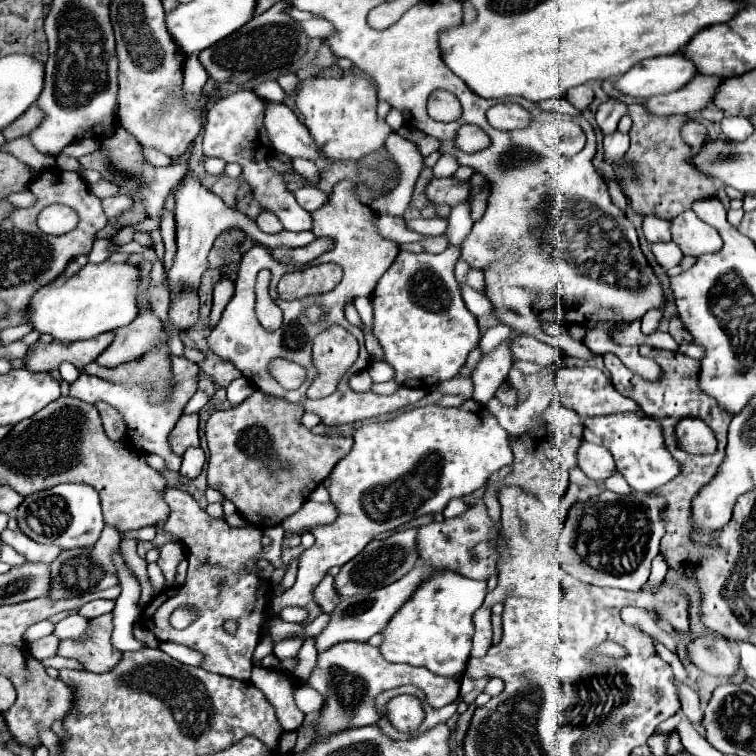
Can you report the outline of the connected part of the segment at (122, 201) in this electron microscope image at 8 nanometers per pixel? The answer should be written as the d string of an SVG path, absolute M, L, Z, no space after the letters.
M112 196L112 198L102 198L102 206L104 206L104 214L108 216L108 224L114 228L114 234L116 234L120 230L120 226L116 224L116 216L132 208L132 200L126 196Z

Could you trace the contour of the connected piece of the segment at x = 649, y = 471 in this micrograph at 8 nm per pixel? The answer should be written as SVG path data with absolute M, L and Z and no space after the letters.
M624 412L624 414L588 418L584 422L584 440L610 450L618 472L636 492L650 492L654 488L660 488L662 484L670 482L674 476L680 474L680 464L664 448L660 424L648 418L646 414L642 416L638 412Z

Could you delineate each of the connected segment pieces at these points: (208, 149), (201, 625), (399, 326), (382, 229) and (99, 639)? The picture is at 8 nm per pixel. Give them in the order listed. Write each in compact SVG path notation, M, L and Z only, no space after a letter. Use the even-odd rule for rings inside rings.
M240 90L232 96L220 98L214 106L208 106L206 112L206 126L204 126L204 156L206 158L222 158L224 162L236 162L242 166L242 178L248 182L252 190L252 198L262 210L274 212L282 226L286 230L310 230L312 228L312 216L306 212L294 198L294 194L286 188L286 182L280 172L270 168L268 156L274 152L272 142L268 140L266 128L264 128L264 110L266 102L258 98L250 90ZM278 192L284 196L278 196Z
M164 488L162 500L170 506L170 516L162 530L186 546L190 566L186 582L182 586L162 590L156 600L142 612L142 622L160 642L176 642L200 650L204 654L202 668L222 676L249 680L253 653L256 644L260 642L260 632L266 622L266 608L270 604L270 582L260 578L256 570L258 554L262 552L262 532L258 528L232 528L224 518L208 516L188 492L178 488ZM222 578L226 578L226 586L220 586ZM186 604L196 610L198 618L186 630L176 630L170 624L170 614L178 606ZM228 618L238 620L236 634L224 632L222 624Z
M448 246L440 254L400 252L372 294L374 334L382 346L382 360L394 368L394 380L408 388L430 388L454 378L470 350L478 346L480 330L468 312L454 276L460 250Z
M378 216L376 218L376 226L378 226L378 232L384 234L384 238L388 240L394 240L398 244L404 244L404 242L418 242L426 236L410 230L406 226L406 220L404 218L396 218L396 216Z
M110 613L91 620L88 636L84 640L61 640L58 656L82 662L88 672L98 672L98 674L110 672L120 662L122 656L122 652L116 650L110 642L114 630L112 618Z

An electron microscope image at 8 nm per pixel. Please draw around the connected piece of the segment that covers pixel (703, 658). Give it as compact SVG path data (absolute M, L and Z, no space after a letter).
M706 630L686 646L688 658L696 668L712 676L732 676L740 668L740 658L732 642L714 630Z

